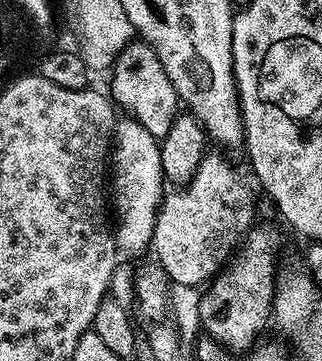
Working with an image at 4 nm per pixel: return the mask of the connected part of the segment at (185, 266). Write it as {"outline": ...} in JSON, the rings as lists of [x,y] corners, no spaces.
{"outline":[[[209,151],[202,158],[192,179],[175,190],[165,191],[164,199],[160,202],[150,248],[153,253],[156,251],[155,263],[160,265],[160,269],[168,275],[173,285],[184,284],[192,288],[207,285],[227,263],[254,224],[252,192],[248,189],[247,182],[240,177],[239,170],[226,157],[219,156],[224,154],[216,152]]]}

